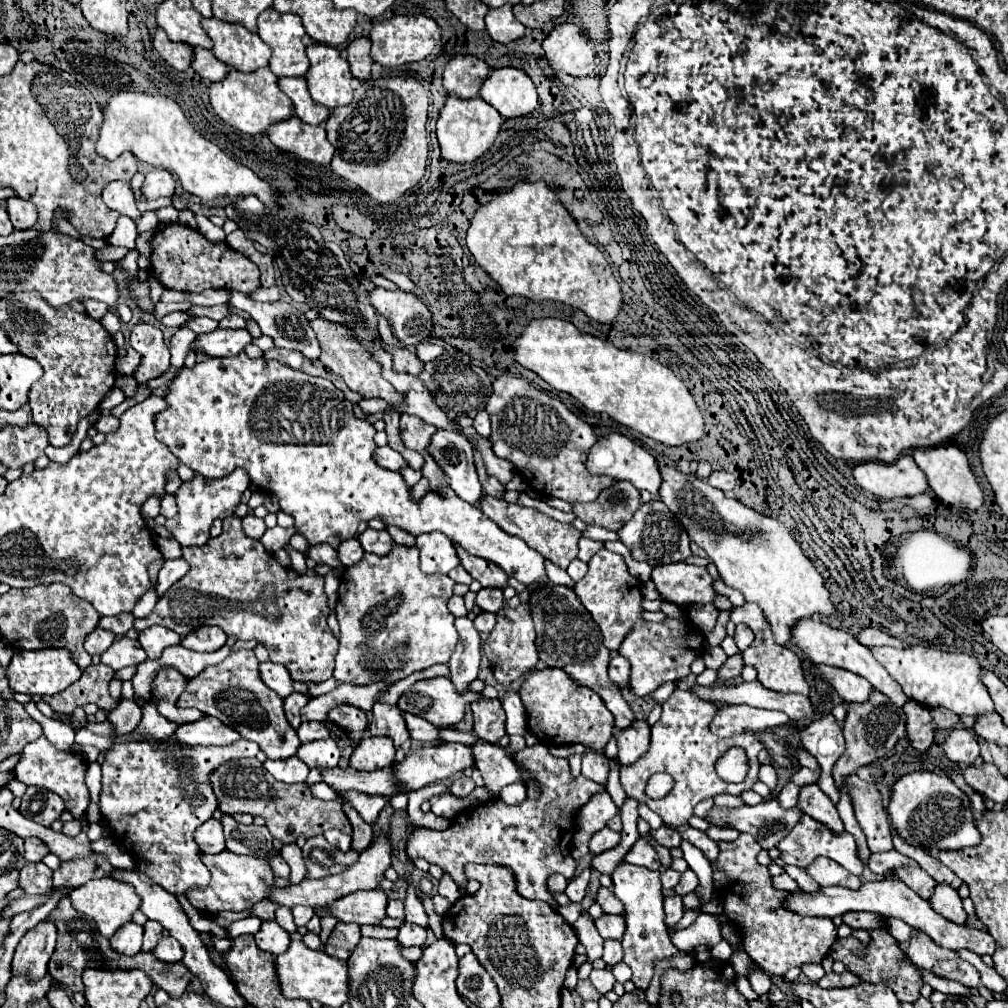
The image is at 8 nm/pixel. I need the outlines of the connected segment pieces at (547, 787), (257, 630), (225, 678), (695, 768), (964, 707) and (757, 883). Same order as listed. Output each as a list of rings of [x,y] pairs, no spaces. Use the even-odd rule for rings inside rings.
[[[537,743],[533,747],[527,747],[523,751],[519,751],[515,755],[515,761],[527,769],[531,773],[533,779],[539,781],[539,789],[531,783],[527,783],[527,799],[521,805],[505,805],[503,801],[487,801],[483,805],[467,807],[459,813],[459,819],[451,821],[451,827],[445,831],[433,831],[427,827],[415,827],[409,835],[407,835],[407,855],[411,859],[423,857],[429,863],[437,863],[441,869],[449,871],[449,875],[455,879],[455,883],[459,887],[463,887],[467,883],[465,875],[463,875],[463,865],[465,863],[489,863],[489,865],[509,865],[515,871],[515,879],[517,879],[517,891],[525,897],[525,899],[541,899],[547,901],[555,911],[559,909],[559,903],[555,901],[555,897],[549,893],[547,889],[547,877],[551,877],[553,873],[565,875],[567,879],[573,877],[575,873],[575,859],[571,857],[571,839],[575,833],[575,815],[581,809],[581,805],[585,805],[585,801],[595,793],[595,791],[603,791],[605,785],[599,785],[595,781],[589,781],[585,777],[577,777],[573,779],[569,775],[569,763],[567,759],[561,757],[553,757],[549,753],[549,749],[543,743]]]
[[[235,515],[223,521],[221,535],[207,541],[207,545],[183,547],[183,557],[187,559],[191,569],[183,579],[167,589],[167,593],[159,599],[149,617],[135,619],[133,629],[137,633],[153,625],[163,625],[185,637],[187,633],[193,633],[203,625],[219,625],[229,637],[261,641],[269,651],[269,659],[273,663],[285,665],[291,673],[291,679],[295,681],[325,681],[333,675],[339,639],[331,633],[327,625],[329,605],[323,591],[323,577],[299,575],[293,569],[281,567],[259,539],[251,539],[243,533],[241,519]]]
[[[233,651],[219,665],[203,669],[197,677],[189,679],[187,689],[179,695],[177,707],[195,707],[205,715],[217,717],[227,727],[235,729],[243,739],[255,741],[269,759],[289,759],[301,745],[297,731],[291,729],[283,713],[283,699],[263,685],[257,671],[257,657],[253,651]]]
[[[675,689],[673,695],[663,703],[661,719],[653,725],[649,751],[643,757],[639,757],[639,761],[635,761],[635,765],[621,765],[621,785],[627,793],[627,797],[633,797],[639,803],[645,803],[651,811],[661,815],[665,825],[671,825],[671,827],[689,825],[689,819],[693,817],[693,809],[699,801],[711,799],[721,793],[741,795],[745,789],[751,789],[753,783],[759,779],[757,773],[759,773],[761,763],[759,763],[757,755],[763,747],[761,741],[757,737],[751,737],[751,733],[737,733],[735,737],[727,737],[727,739],[715,737],[709,729],[709,723],[717,711],[719,711],[719,705],[715,705],[715,701],[703,701],[693,691]],[[731,743],[741,745],[749,757],[749,773],[747,773],[745,781],[739,785],[725,783],[715,773],[717,757],[723,755],[723,751]],[[655,773],[669,773],[675,779],[675,787],[663,799],[649,799],[645,795],[647,779]]]
[[[913,645],[913,647],[875,647],[871,649],[873,657],[887,669],[887,673],[901,685],[903,693],[927,707],[947,707],[957,715],[983,715],[993,713],[995,705],[981,677],[987,669],[979,663],[977,657],[967,653],[949,653],[937,647]]]
[[[741,833],[739,839],[731,843],[717,841],[717,845],[719,857],[717,861],[711,861],[711,869],[713,873],[723,871],[729,879],[729,883],[719,891],[723,915],[739,933],[749,957],[771,975],[785,975],[791,967],[821,963],[837,939],[835,923],[825,917],[803,917],[783,909],[783,897],[789,897],[789,893],[773,887],[769,867],[759,865],[757,861],[759,843],[751,835]]]

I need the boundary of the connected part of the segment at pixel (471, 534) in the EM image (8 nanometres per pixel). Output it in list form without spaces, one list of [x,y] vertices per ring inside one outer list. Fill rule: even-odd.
[[[245,353],[219,359],[205,357],[205,361],[195,367],[181,367],[177,371],[167,385],[165,401],[169,407],[155,417],[157,437],[181,459],[181,463],[211,479],[225,477],[235,467],[245,469],[257,489],[279,499],[281,511],[295,519],[297,533],[301,533],[311,545],[329,543],[337,549],[341,541],[357,535],[361,521],[381,519],[385,525],[395,525],[415,537],[441,531],[471,555],[497,563],[509,577],[515,577],[525,585],[535,581],[549,583],[541,553],[529,549],[523,539],[507,535],[479,507],[461,501],[457,495],[441,497],[435,491],[427,491],[423,499],[415,501],[411,497],[411,487],[405,483],[401,473],[377,465],[373,459],[377,449],[373,441],[377,433],[375,427],[355,417],[353,403],[349,401],[347,405],[343,391],[339,391],[329,379],[311,377],[279,361],[269,363],[263,357],[251,359]]]

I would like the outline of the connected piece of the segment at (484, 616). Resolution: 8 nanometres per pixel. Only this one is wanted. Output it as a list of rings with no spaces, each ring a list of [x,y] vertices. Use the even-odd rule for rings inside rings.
[[[481,611],[481,613],[475,617],[475,627],[477,627],[479,633],[489,633],[489,631],[495,627],[495,615]]]

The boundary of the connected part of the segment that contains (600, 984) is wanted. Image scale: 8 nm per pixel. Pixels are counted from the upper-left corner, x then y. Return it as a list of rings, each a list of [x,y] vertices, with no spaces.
[[[593,969],[591,975],[589,975],[589,981],[593,983],[593,987],[595,987],[601,995],[605,995],[607,991],[613,989],[615,977],[613,977],[613,973],[607,971],[607,969],[601,969],[601,971],[595,971],[595,969]]]

